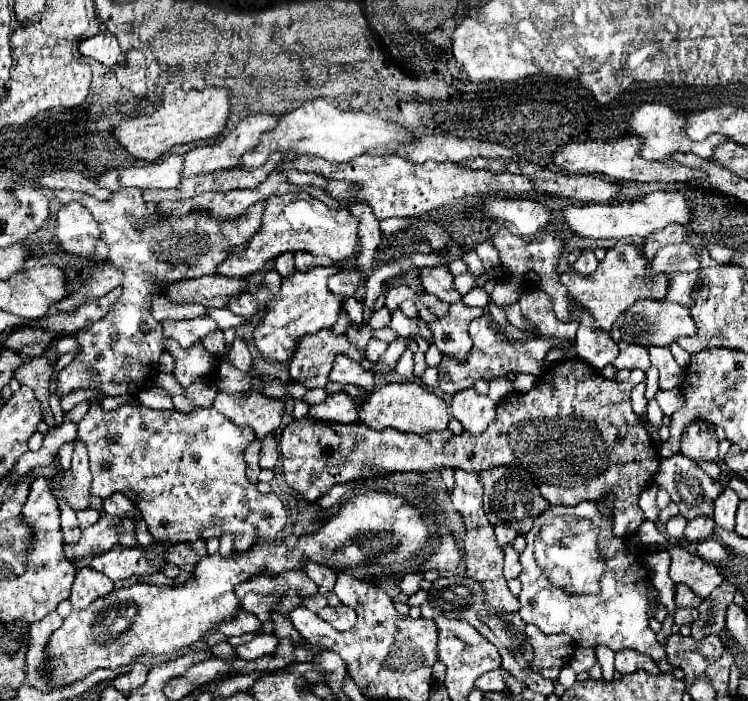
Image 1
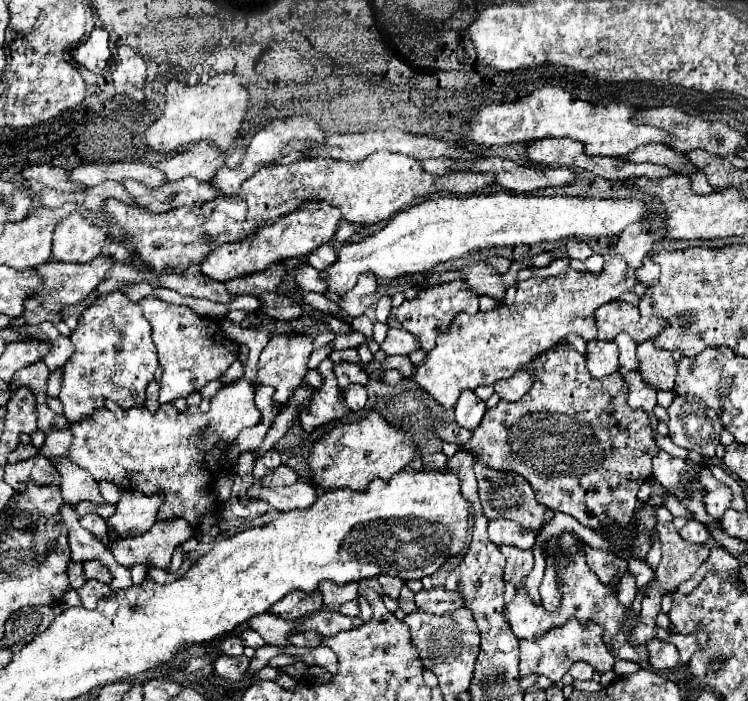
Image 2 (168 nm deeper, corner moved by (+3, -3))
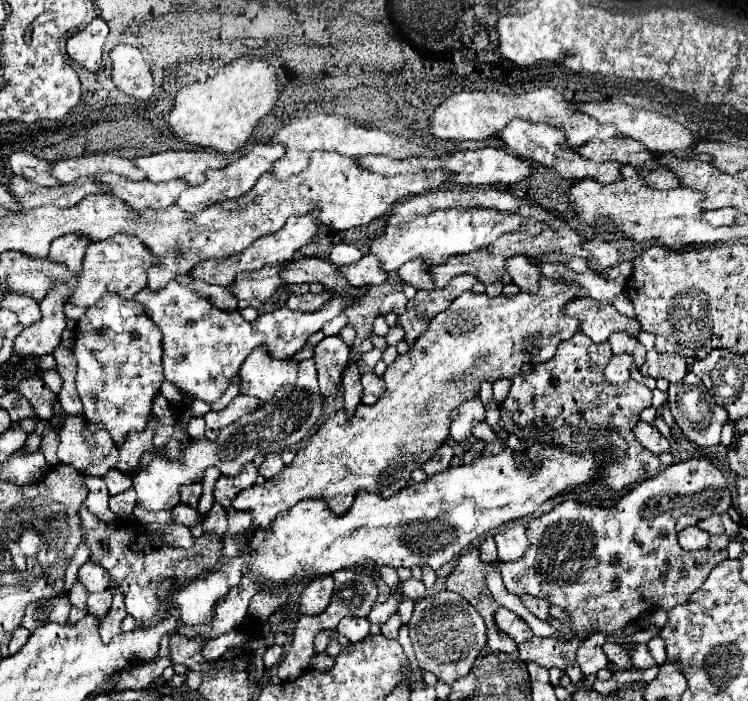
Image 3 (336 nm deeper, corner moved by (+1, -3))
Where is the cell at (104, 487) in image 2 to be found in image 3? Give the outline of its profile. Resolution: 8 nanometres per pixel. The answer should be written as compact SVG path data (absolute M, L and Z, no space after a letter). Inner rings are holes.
M108 470L108 474L104 476L104 480L106 480L106 484L108 484L108 490L110 490L110 494L114 496L114 494L120 494L120 492L124 492L124 490L128 490L128 488L132 488L132 478L128 476L128 474L124 474L124 472L120 472L120 470Z

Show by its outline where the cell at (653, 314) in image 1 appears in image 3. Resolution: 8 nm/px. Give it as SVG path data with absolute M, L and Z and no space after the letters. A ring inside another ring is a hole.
M576 298L572 300L564 312L576 320L580 320L580 330L590 336L596 344L606 342L612 332L630 332L638 334L638 322L622 316L612 304L598 302L594 298Z

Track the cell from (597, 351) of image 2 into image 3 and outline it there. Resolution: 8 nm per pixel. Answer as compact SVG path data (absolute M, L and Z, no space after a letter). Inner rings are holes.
M620 354L620 356L612 356L610 364L606 366L604 374L606 380L612 384L622 384L626 380L630 380L630 368L634 364L634 358L628 354Z

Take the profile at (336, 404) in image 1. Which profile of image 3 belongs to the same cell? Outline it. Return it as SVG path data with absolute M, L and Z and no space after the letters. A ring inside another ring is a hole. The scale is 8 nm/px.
M362 374L362 386L364 386L364 394L362 394L362 402L364 404L376 404L376 400L382 394L384 388L384 380L376 374Z

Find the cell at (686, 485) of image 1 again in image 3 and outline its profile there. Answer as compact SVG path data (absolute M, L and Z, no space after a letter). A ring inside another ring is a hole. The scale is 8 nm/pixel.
M638 420L636 424L634 424L634 436L636 436L636 440L640 442L640 444L644 444L650 452L654 452L656 456L660 456L662 452L670 452L672 448L670 448L670 442L668 442L668 438L664 438L652 424L648 424L648 422L642 422L642 420Z

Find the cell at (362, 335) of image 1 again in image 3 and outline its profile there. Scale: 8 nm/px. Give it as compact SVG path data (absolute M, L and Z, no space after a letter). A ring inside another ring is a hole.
M312 360L300 362L296 384L290 384L290 388L282 388L282 392L274 392L274 396L262 408L252 414L244 414L240 420L224 426L214 442L208 438L190 440L182 458L184 462L172 462L166 460L166 456L144 452L138 472L134 472L132 476L134 490L138 492L138 504L148 510L174 508L180 504L180 488L202 482L204 470L208 466L216 466L222 475L232 477L240 474L258 452L280 454L282 450L292 448L316 426L322 416L322 408L324 398L318 392L316 364Z

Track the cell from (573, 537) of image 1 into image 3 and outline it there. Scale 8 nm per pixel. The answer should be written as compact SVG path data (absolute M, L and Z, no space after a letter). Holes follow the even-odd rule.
M498 608L498 610L496 610L494 622L496 622L498 630L504 632L506 636L510 636L516 644L526 642L526 640L530 640L530 638L534 636L532 630L530 630L530 626L528 626L520 616L516 616L514 612L510 612L510 610L506 610L506 608Z

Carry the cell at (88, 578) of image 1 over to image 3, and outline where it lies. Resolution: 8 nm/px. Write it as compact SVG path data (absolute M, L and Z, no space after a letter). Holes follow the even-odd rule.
M100 592L100 594L90 594L90 596L88 596L88 612L90 612L92 616L98 616L100 620L108 614L110 604L112 604L110 592Z

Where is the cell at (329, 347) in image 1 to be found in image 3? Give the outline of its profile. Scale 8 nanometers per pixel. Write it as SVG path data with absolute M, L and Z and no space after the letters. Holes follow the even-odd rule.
M254 348L244 360L240 376L240 394L250 394L258 404L266 404L272 394L288 384L296 382L298 364L294 360L274 360L264 348Z

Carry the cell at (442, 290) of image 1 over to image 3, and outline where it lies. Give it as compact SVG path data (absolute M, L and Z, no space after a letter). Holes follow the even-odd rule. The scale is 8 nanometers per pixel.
M514 256L506 264L506 272L512 276L512 282L520 286L520 290L526 290L530 294L538 292L538 280L542 276L538 260L528 256Z

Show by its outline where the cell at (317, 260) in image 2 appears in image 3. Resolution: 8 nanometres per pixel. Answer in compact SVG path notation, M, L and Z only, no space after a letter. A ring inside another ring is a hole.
M336 244L328 260L336 266L344 266L344 264L356 264L362 256L364 252L358 250L354 244Z

